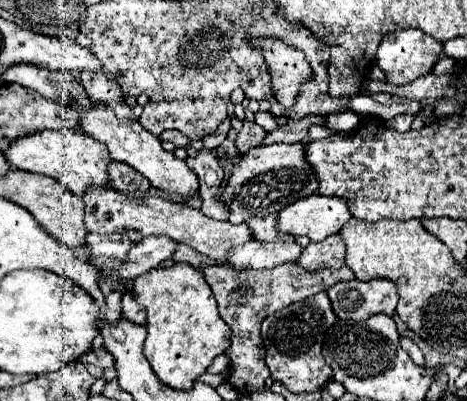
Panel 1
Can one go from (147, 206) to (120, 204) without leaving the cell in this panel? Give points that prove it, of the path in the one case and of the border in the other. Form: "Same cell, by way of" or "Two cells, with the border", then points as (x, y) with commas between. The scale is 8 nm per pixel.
Same cell, by way of (134, 209)

